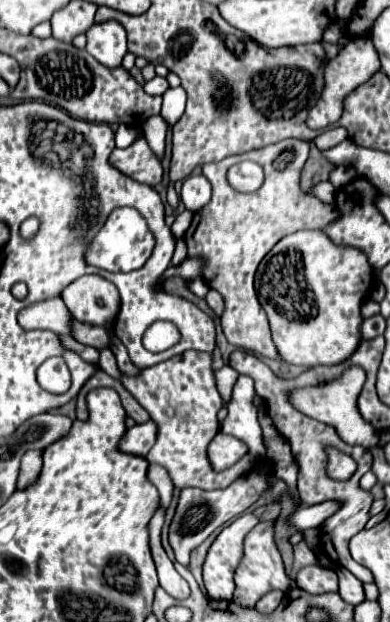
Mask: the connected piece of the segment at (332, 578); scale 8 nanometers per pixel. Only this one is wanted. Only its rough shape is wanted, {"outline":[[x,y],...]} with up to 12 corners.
{"outline":[[319,565],[299,571],[297,587],[311,595],[339,589],[335,571]]}

